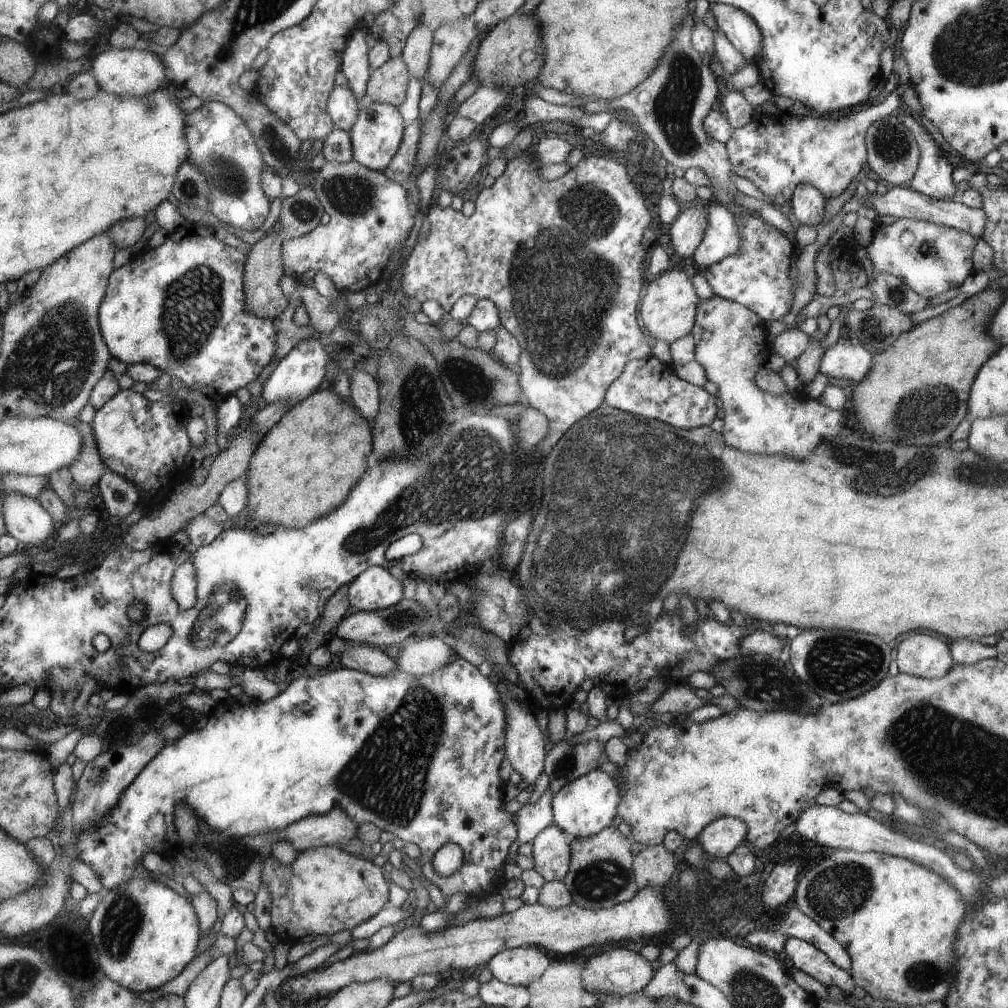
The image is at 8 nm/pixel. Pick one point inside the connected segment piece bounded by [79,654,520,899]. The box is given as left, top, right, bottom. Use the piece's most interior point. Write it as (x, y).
(421, 754)

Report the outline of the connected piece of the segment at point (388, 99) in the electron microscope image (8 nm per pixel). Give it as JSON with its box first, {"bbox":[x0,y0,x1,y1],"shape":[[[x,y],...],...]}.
{"bbox":[367,54,408,106],"shape":[[[401,54],[390,57],[380,68],[371,72],[367,82],[368,101],[400,106],[406,98],[408,70]]]}

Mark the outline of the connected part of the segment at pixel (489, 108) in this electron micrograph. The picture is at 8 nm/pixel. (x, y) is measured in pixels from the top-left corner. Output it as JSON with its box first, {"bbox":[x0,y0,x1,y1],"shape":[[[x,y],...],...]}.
{"bbox":[457,87,509,125],"shape":[[[478,87],[470,98],[458,106],[457,116],[482,125],[486,118],[503,103],[509,92],[505,87]]]}

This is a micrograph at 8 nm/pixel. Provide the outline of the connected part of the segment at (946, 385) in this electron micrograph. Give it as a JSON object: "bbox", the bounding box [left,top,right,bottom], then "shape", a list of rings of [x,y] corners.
{"bbox":[854,286,1004,446],"shape":[[[991,286],[972,295],[959,306],[914,325],[886,350],[873,355],[873,367],[854,390],[856,414],[868,434],[892,440],[896,444],[902,442],[906,446],[949,443],[953,432],[968,416],[969,396],[978,371],[1000,350],[997,340],[989,335],[989,328],[992,326],[993,316],[1004,302],[1003,290],[1004,288]]]}

